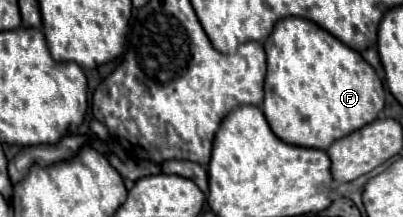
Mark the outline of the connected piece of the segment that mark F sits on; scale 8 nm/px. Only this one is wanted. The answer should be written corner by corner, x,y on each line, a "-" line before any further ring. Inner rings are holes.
285,17
275,23
275,29
269,39
265,39
263,47
267,53
263,113
271,131
285,143
325,151
333,141
375,121
381,113
385,105
385,91
375,69
355,49
345,47
317,23
301,17

